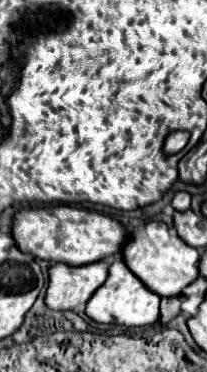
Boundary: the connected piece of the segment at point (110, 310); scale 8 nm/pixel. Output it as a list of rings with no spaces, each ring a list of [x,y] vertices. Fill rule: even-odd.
[[[117,259],[109,265],[109,277],[107,281],[91,295],[91,299],[85,305],[85,313],[89,319],[97,323],[119,323],[127,327],[145,327],[153,325],[159,319],[159,301],[161,297],[149,291],[129,269],[127,265]]]

